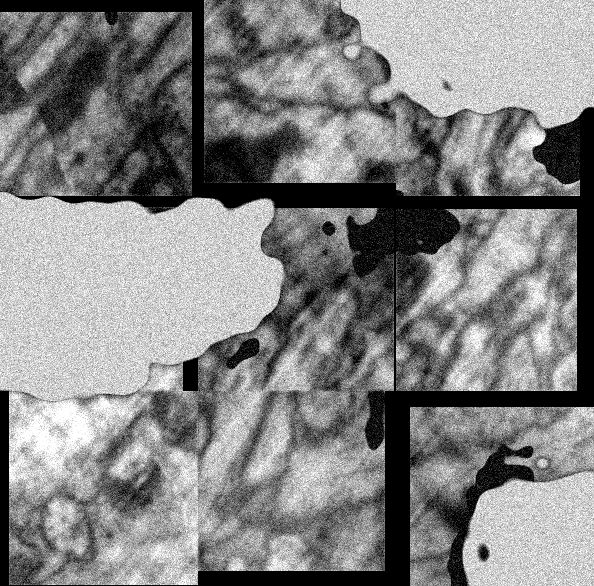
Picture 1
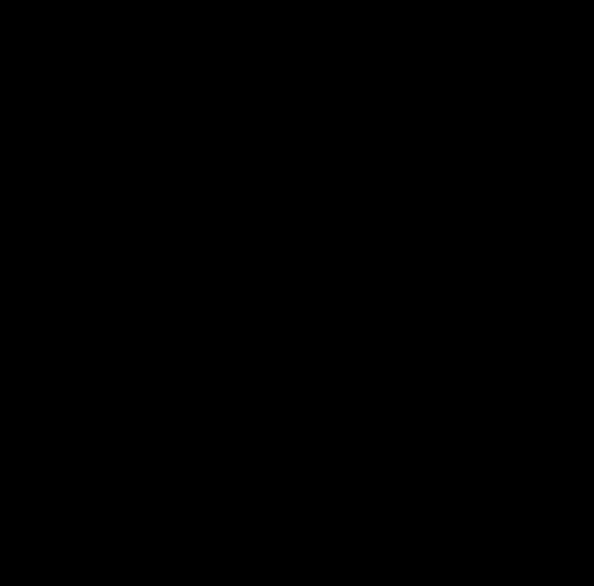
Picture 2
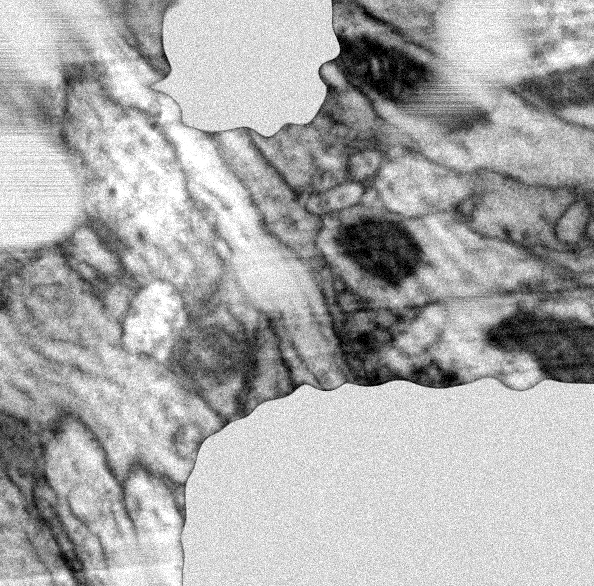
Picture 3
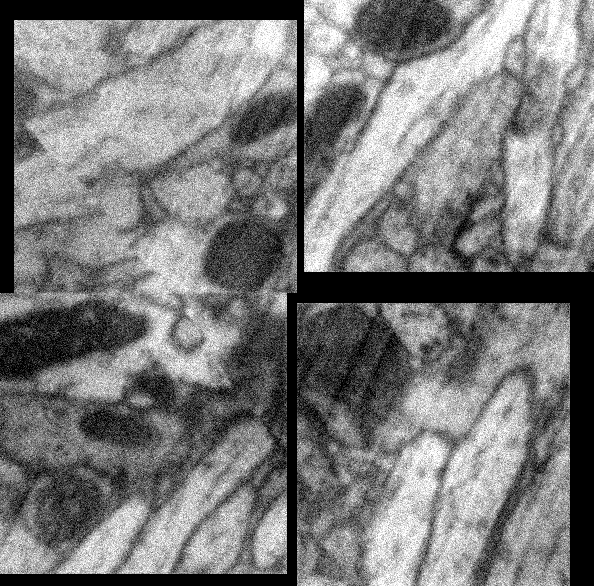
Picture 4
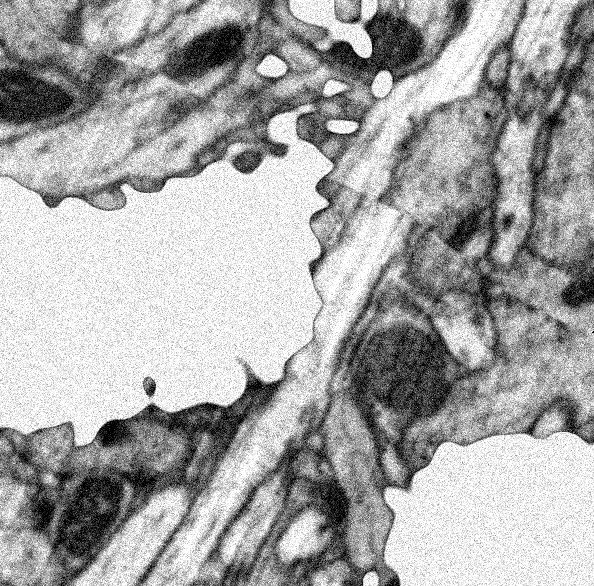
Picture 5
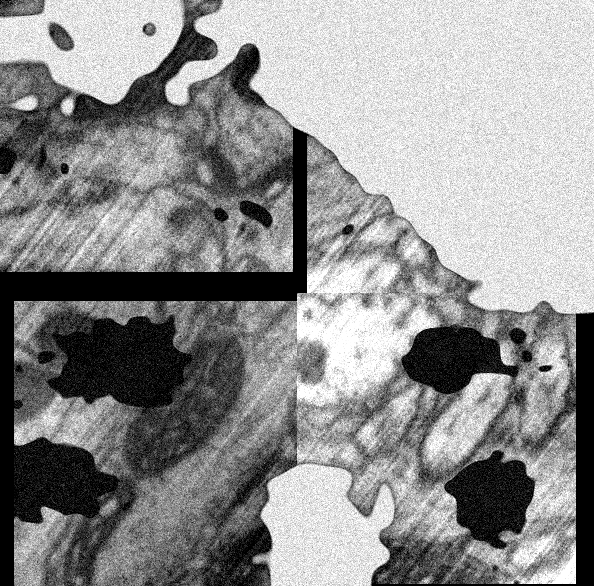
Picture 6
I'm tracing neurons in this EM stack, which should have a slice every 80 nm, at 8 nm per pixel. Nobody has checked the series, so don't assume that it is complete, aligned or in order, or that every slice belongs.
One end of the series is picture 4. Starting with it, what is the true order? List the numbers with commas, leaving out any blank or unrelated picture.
4, 5, 3, 1, 6

